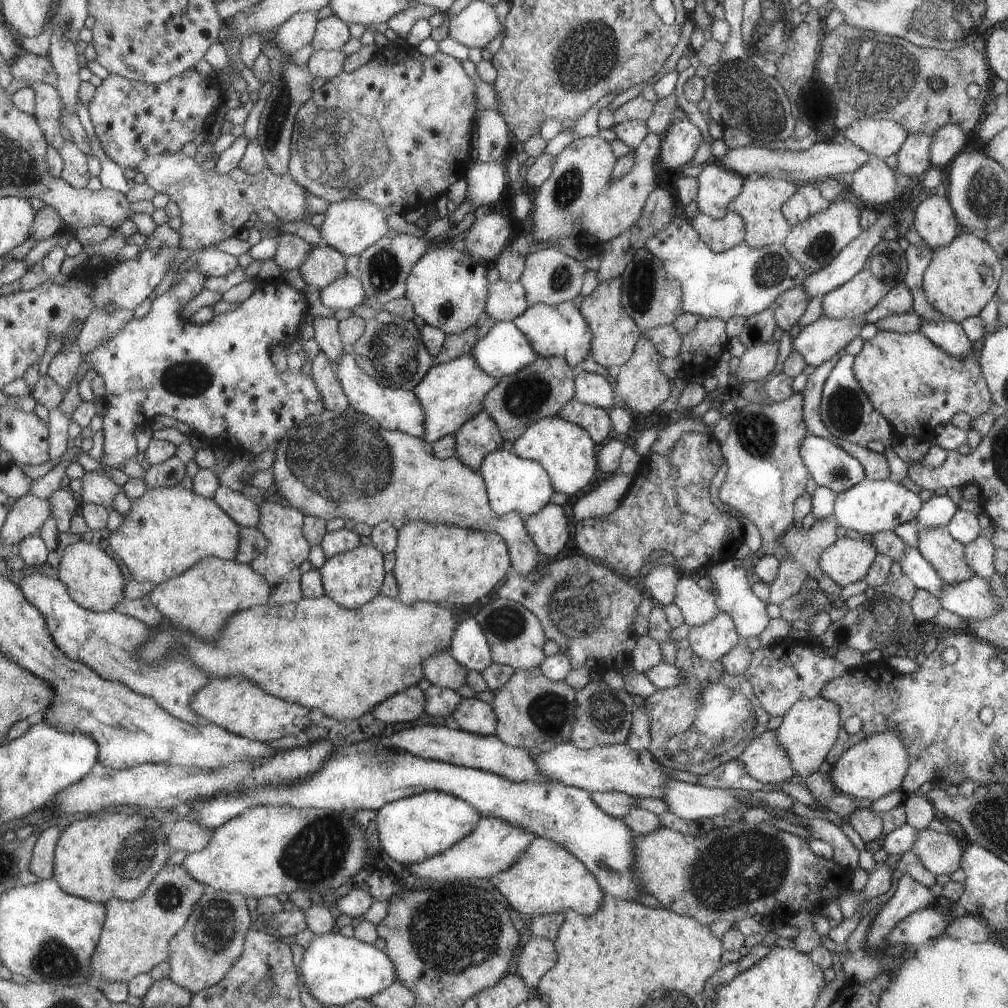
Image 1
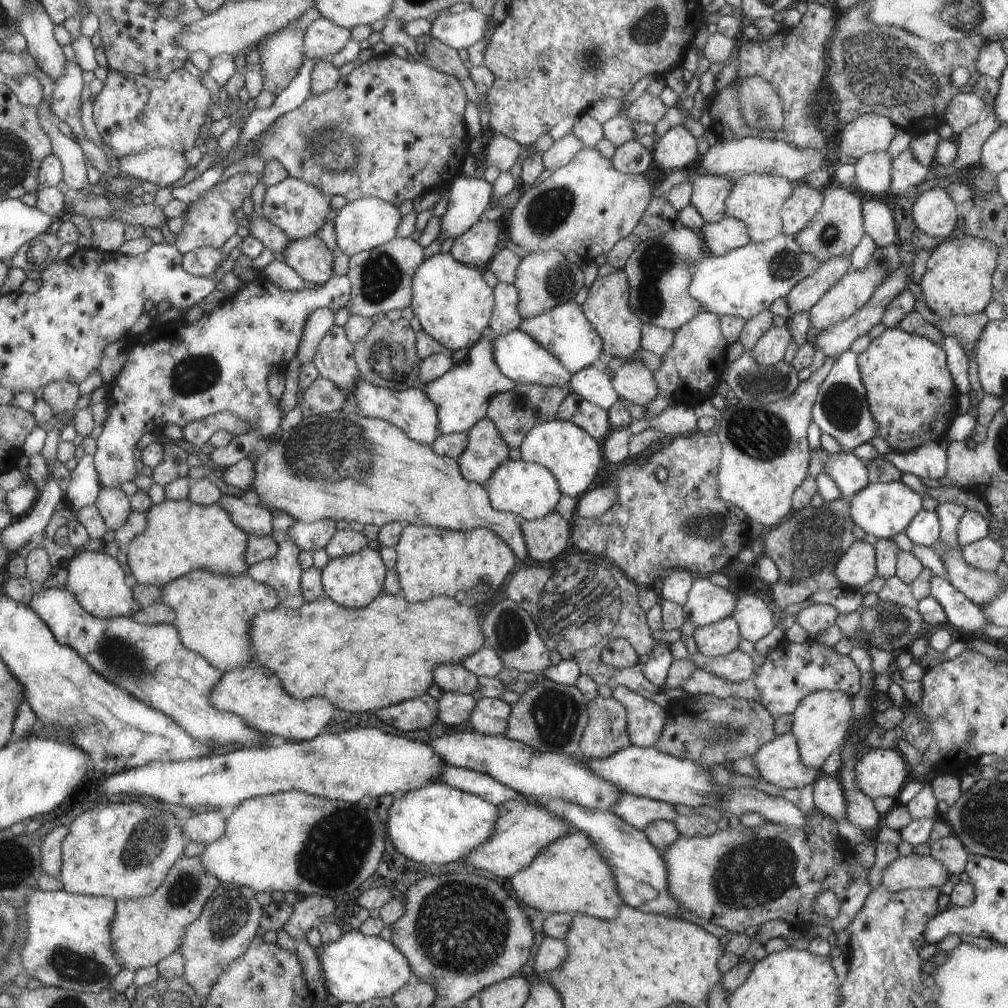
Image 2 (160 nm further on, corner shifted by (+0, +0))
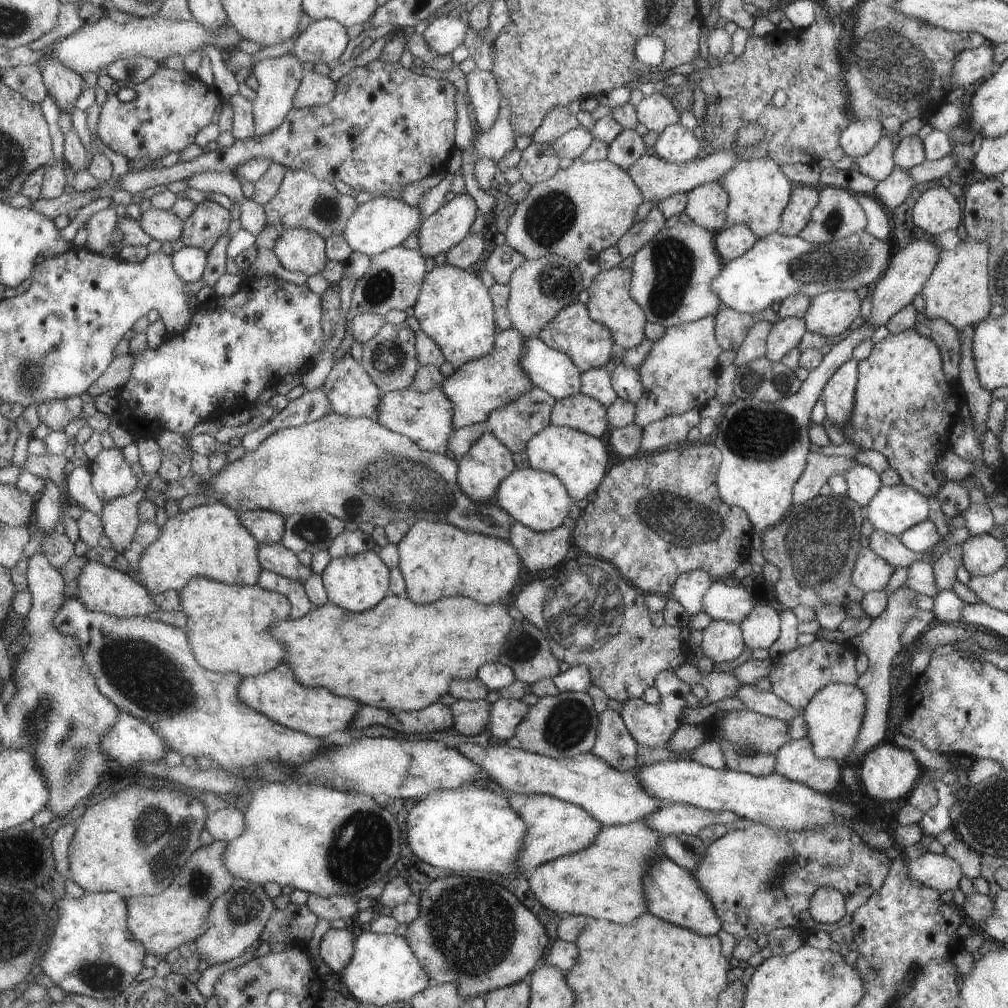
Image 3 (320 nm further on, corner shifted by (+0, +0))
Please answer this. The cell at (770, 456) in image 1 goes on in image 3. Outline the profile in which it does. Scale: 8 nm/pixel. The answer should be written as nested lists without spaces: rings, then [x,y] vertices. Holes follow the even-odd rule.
[[[860,322],[844,340],[834,343],[822,356],[821,362],[801,381],[795,394],[772,403],[733,398],[722,410],[715,433],[709,439],[720,449],[723,457],[716,474],[716,487],[722,502],[748,512],[754,534],[763,535],[793,505],[792,488],[804,472],[805,454],[811,446],[807,438],[807,424],[811,424],[812,408],[837,368],[851,358],[857,344],[871,339],[875,329],[869,323]]]

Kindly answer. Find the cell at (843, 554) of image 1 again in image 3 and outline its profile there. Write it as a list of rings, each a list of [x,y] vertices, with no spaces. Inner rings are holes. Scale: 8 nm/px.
[[[861,547],[860,555],[857,556],[855,567],[852,570],[852,583],[864,593],[872,590],[881,590],[887,584],[892,565],[885,559],[877,556],[869,547]]]

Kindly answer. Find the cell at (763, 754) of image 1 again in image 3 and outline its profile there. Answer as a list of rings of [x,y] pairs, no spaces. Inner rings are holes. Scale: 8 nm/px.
[[[805,736],[791,740],[777,749],[774,771],[786,779],[808,786],[820,793],[831,795],[837,786],[837,762],[833,759],[818,759],[812,752],[812,743]]]

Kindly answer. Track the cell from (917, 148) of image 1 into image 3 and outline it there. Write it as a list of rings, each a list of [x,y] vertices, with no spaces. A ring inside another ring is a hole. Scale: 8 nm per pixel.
[[[895,166],[887,179],[877,182],[872,196],[890,213],[895,206],[899,206],[905,200],[913,184],[915,182],[908,173],[901,167]]]

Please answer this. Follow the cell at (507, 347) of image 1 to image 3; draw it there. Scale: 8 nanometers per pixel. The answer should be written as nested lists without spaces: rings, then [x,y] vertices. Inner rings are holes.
[[[524,337],[520,365],[535,387],[549,393],[555,400],[564,399],[580,392],[580,371],[565,353],[549,348],[537,337]]]

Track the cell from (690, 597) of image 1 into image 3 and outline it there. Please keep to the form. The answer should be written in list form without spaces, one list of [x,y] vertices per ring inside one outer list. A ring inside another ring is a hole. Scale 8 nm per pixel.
[[[713,582],[703,596],[704,612],[713,621],[729,621],[739,624],[755,606],[749,593],[742,587],[726,586]]]

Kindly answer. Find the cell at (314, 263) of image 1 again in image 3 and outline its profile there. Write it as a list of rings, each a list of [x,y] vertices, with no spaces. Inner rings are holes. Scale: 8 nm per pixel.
[[[293,227],[279,235],[273,247],[282,265],[296,273],[297,271],[313,276],[325,266],[325,246],[323,237],[311,229]]]

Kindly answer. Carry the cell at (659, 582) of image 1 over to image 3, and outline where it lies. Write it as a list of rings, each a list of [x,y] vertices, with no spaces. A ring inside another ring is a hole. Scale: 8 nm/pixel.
[[[693,569],[684,572],[673,584],[672,596],[690,614],[699,614],[704,611],[703,596],[708,590],[713,578],[705,571]]]

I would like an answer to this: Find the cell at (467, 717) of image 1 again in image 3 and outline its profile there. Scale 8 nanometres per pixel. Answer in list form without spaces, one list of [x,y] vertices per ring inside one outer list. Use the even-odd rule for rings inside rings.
[[[499,698],[491,704],[487,730],[495,738],[509,740],[515,735],[516,726],[528,714],[528,706],[521,700]]]

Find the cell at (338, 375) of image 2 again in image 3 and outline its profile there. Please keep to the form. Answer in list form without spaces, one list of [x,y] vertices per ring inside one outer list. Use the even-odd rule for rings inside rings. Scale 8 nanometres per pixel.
[[[351,355],[331,365],[321,385],[329,412],[377,420],[381,392]]]

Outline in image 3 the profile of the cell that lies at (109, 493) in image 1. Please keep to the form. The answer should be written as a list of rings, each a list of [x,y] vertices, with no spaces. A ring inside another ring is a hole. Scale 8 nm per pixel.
[[[143,472],[137,480],[137,488],[127,496],[114,498],[104,503],[101,518],[104,522],[104,534],[111,540],[113,548],[120,553],[134,541],[135,533],[142,523],[140,519],[140,504],[147,498],[145,490],[150,476]]]

